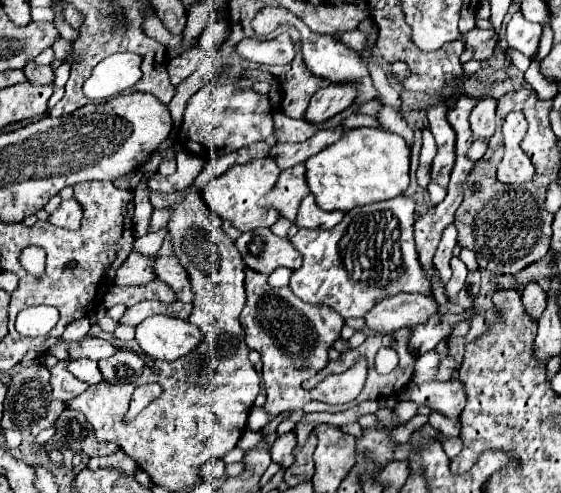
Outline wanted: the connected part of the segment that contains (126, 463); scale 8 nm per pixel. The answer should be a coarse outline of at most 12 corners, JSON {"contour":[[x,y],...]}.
{"contour":[[122,449],[90,459],[88,467],[116,467],[134,475],[136,463]]}

